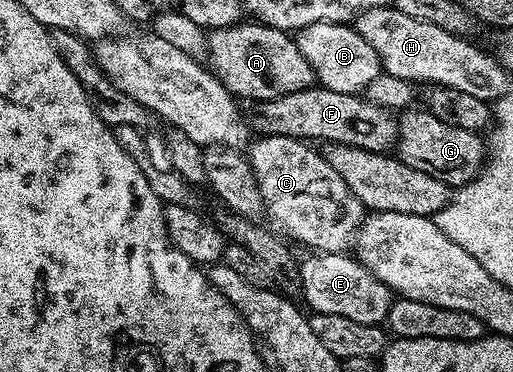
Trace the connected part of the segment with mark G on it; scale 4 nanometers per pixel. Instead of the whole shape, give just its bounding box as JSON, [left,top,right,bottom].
[395,108,487,188]

